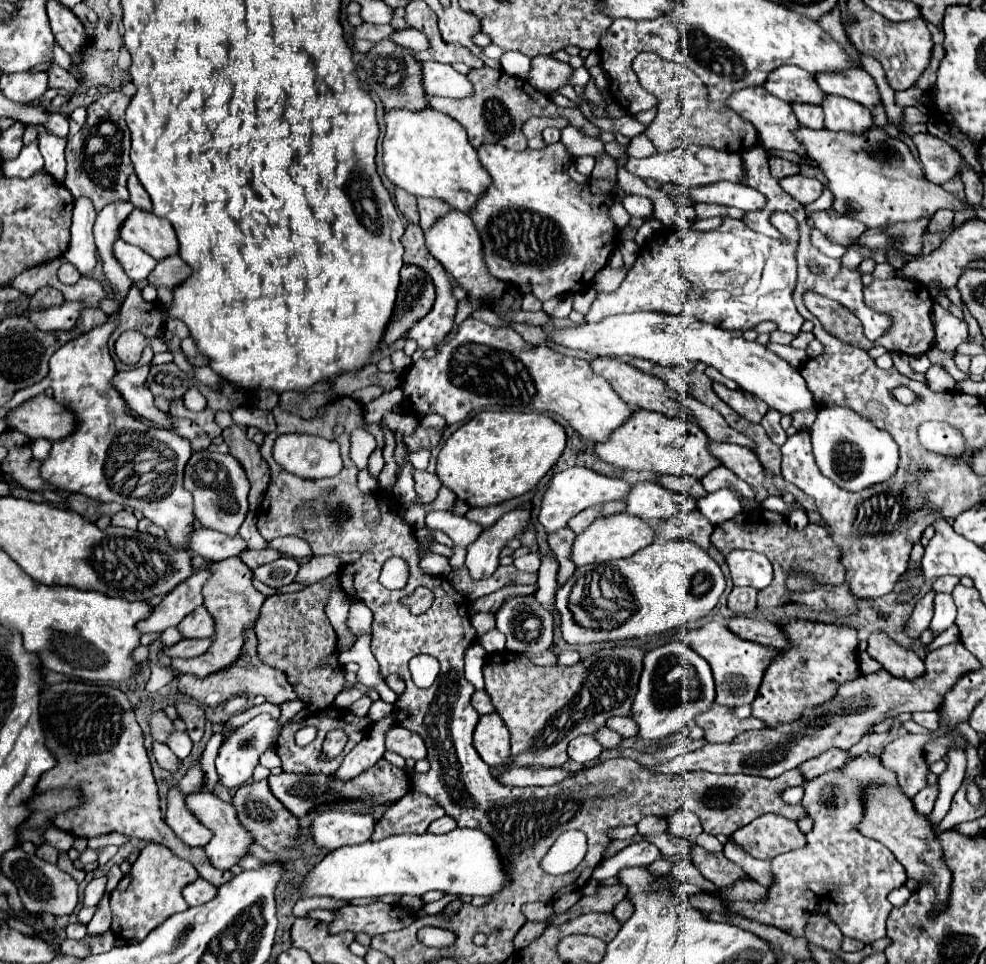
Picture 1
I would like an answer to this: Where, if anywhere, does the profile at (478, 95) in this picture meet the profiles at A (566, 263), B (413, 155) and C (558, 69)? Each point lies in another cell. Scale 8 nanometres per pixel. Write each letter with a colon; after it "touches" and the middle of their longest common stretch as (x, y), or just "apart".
A: touches (502, 146)
B: touches (454, 120)
C: touches (536, 88)

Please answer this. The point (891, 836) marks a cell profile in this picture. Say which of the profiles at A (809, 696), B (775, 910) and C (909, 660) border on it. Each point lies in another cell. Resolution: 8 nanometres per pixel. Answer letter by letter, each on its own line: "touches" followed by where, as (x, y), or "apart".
A: apart
B: touches (874, 838)
C: apart

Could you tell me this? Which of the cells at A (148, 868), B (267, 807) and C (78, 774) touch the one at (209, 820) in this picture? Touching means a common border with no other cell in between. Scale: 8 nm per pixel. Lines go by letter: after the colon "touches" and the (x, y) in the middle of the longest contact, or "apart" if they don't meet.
A: apart
B: touches (240, 823)
C: touches (211, 862)

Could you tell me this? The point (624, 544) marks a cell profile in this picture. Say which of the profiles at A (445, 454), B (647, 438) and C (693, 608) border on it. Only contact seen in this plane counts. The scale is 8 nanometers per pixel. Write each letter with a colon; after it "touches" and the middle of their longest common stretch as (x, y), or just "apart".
A: apart
B: apart
C: touches (637, 550)

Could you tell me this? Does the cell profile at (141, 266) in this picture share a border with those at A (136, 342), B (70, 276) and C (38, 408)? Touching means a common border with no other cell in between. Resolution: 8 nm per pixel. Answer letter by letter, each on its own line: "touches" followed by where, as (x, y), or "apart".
A: apart
B: apart
C: apart

